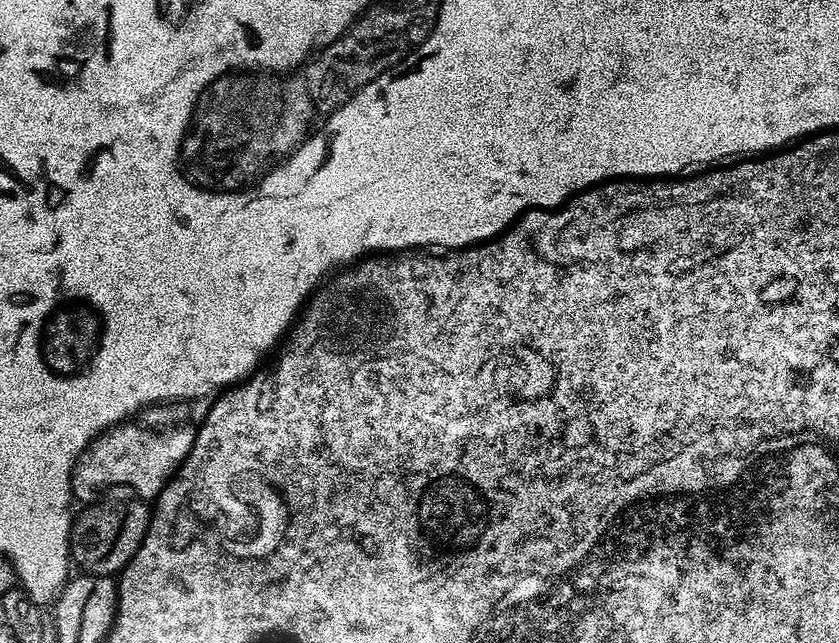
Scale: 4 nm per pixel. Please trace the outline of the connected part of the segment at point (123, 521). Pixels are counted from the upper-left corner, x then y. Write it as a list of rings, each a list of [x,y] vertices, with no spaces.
[[[128,498],[125,504],[96,504],[93,508],[88,508],[84,513],[75,517],[72,525],[72,534],[70,537],[70,556],[81,573],[91,574],[101,578],[107,578],[108,575],[119,573],[122,565],[131,560],[134,551],[134,545],[144,539],[148,532],[148,522],[150,519],[150,508],[145,501],[139,498]]]

